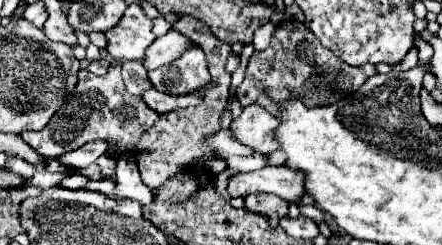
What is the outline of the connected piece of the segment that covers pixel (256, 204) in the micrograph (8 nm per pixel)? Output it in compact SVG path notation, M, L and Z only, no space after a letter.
M256 194L254 198L246 196L244 208L254 214L262 214L272 224L278 224L278 220L288 214L288 202L282 202L282 198L274 198L274 194Z

